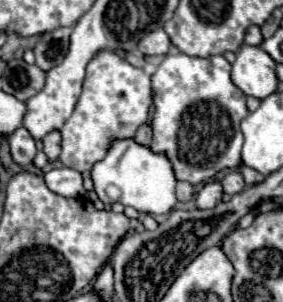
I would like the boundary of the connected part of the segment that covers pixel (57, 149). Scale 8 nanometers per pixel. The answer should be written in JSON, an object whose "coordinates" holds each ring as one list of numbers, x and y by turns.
{"coordinates":[[53,131,51,135,47,135,43,139,43,151,45,151,49,163,59,159,59,153,61,153,61,133,59,131]]}

